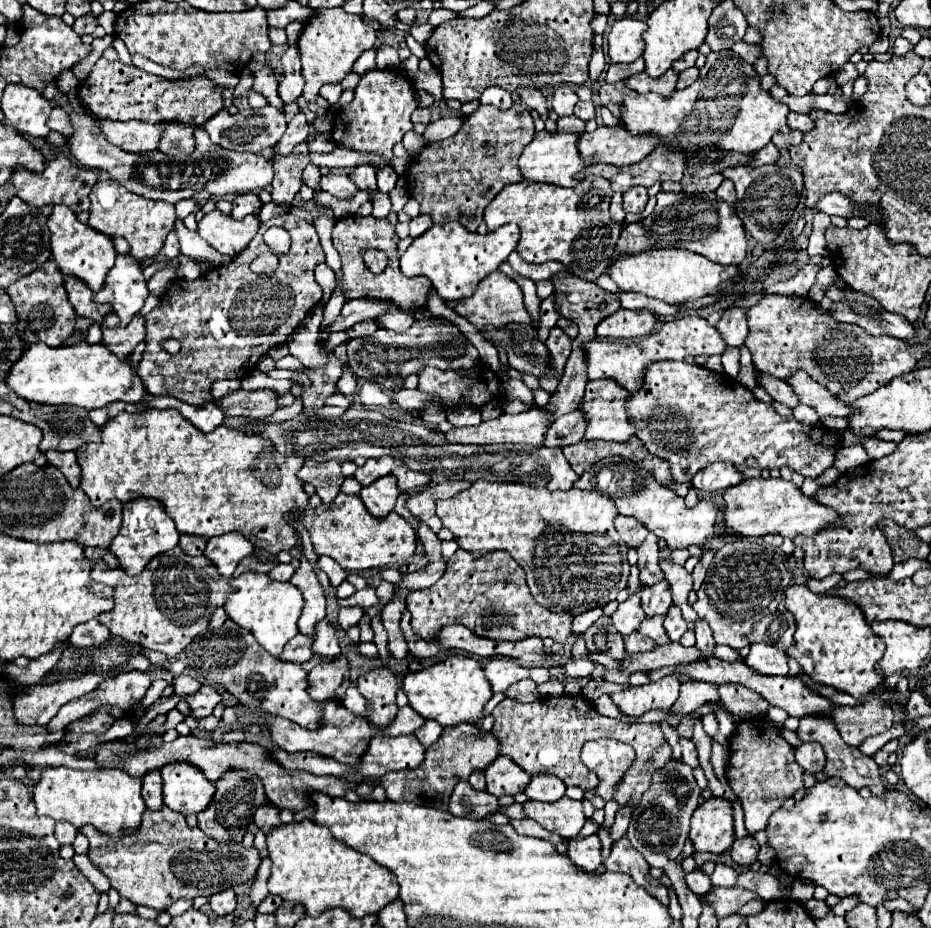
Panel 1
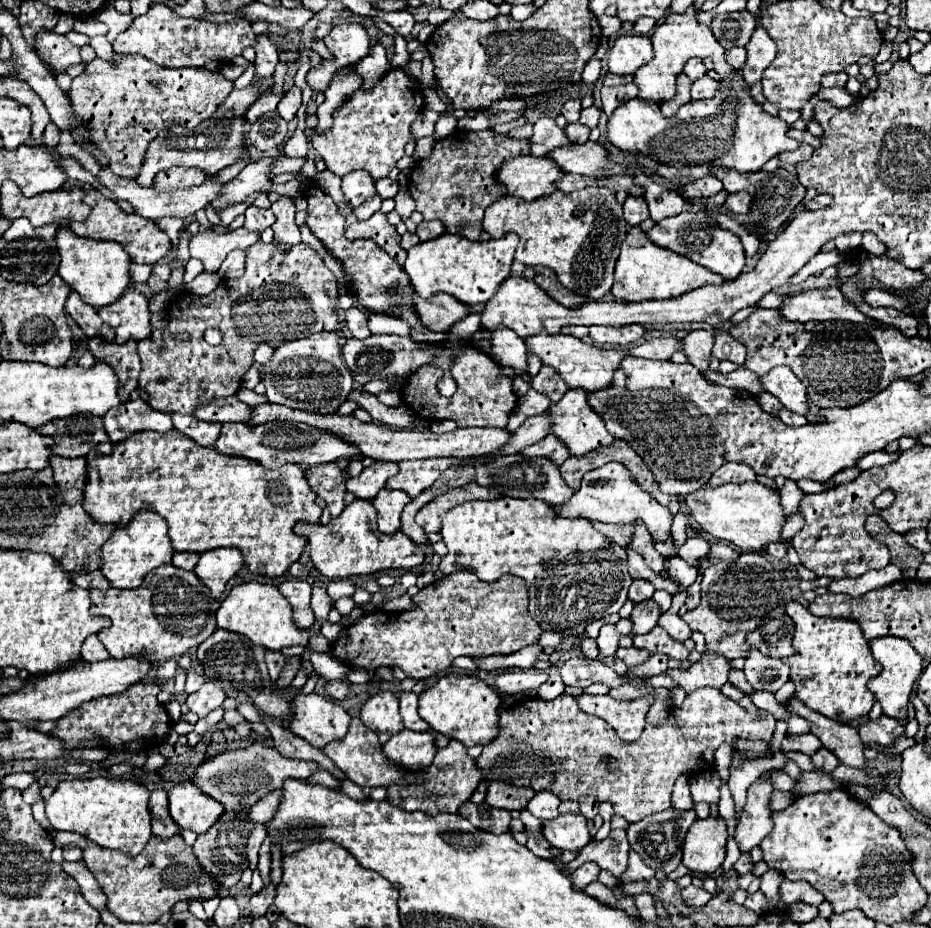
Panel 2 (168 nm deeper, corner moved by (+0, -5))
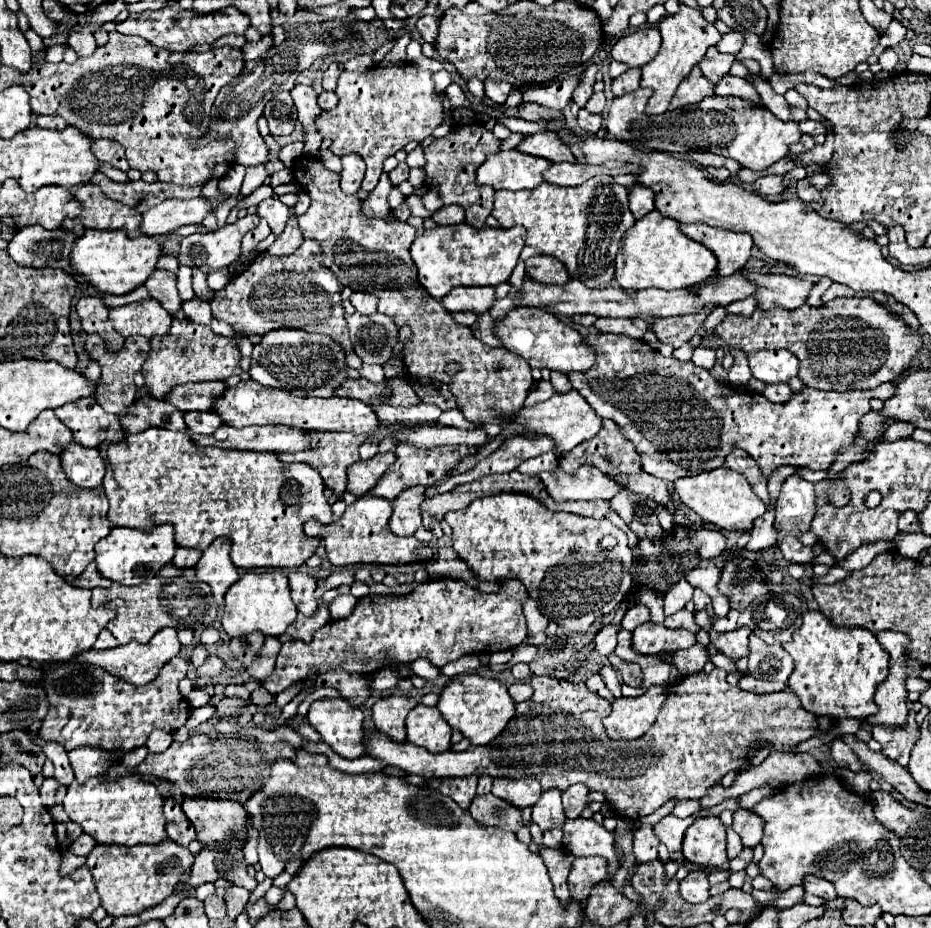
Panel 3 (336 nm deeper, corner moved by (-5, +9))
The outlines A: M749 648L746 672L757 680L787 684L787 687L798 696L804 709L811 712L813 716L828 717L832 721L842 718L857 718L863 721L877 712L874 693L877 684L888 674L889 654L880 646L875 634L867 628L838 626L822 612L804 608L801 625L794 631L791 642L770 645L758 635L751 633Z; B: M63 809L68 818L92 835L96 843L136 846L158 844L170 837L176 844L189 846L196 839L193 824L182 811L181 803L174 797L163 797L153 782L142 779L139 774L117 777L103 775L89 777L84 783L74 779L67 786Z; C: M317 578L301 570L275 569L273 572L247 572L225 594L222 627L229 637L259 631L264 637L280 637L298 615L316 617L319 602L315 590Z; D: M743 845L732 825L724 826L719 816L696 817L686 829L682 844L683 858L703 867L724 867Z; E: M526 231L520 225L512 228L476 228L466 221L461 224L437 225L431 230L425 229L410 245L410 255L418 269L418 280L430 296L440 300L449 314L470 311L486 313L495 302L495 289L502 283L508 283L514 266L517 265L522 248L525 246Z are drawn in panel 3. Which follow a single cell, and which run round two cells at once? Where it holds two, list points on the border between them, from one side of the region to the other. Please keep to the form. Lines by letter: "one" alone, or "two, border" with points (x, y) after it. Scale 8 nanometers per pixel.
A: two, border (783, 645), (782, 647), (793, 662), (793, 668), (787, 678), (787, 683)
B: two, border (165, 797), (162, 812), (165, 819), (164, 829), (169, 836)
C: two, border (287, 572), (286, 576), (291, 600), (299, 614)
D: two, border (726, 826), (726, 855), (729, 859)
E: two, border (494, 289), (490, 286), (457, 285), (452, 287), (440, 300)

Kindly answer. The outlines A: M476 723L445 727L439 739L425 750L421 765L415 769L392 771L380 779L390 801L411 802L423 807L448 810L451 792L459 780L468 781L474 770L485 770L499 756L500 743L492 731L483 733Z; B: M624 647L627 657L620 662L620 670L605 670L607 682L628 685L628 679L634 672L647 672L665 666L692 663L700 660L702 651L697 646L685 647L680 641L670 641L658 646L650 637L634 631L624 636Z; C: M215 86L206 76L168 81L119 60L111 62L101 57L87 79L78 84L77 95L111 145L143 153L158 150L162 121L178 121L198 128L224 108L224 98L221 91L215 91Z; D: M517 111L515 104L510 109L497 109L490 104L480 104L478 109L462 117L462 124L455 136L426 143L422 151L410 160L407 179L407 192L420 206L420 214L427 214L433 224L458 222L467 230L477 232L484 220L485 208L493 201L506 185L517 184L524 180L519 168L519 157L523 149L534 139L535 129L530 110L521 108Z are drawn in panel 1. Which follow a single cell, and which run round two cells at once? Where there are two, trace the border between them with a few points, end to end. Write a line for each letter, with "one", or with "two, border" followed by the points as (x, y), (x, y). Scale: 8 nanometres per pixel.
A: one
B: two, border (657, 646), (642, 653), (628, 654)
C: two, border (93, 117), (97, 115), (113, 120), (139, 119), (159, 124)
D: one

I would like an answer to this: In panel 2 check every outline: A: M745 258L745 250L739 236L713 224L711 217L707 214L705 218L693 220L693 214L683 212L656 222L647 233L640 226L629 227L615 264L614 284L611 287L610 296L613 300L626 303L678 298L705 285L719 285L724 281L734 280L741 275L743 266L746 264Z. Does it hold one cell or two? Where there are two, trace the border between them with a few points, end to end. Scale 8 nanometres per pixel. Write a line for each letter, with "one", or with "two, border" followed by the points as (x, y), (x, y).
A: two, border (647, 233), (658, 245), (667, 247), (707, 267), (717, 273), (723, 281)

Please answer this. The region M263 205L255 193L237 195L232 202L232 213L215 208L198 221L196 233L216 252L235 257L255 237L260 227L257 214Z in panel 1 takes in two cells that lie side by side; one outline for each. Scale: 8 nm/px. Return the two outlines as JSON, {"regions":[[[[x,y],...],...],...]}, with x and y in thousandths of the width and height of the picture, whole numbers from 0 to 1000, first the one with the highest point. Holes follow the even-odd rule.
{"regions":[[[[261,208],[252,211],[249,218],[248,233],[253,237],[260,236],[267,231],[277,231],[284,220],[274,208]]],[[[230,227],[218,232],[213,238],[211,251],[232,268],[232,272],[252,277],[262,270],[279,245],[275,231],[267,231],[253,237],[248,231]]]]}

